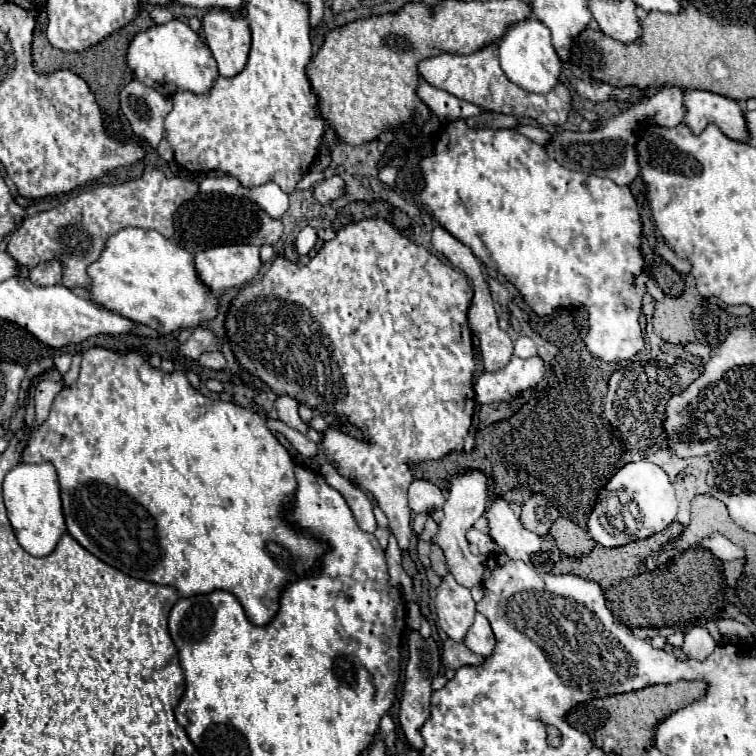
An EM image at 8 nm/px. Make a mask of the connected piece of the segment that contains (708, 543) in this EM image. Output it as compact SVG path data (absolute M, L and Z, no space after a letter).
M711 535L709 539L703 539L701 547L711 549L713 555L719 557L719 559L739 559L739 557L745 557L745 551L739 545L731 543L723 535Z

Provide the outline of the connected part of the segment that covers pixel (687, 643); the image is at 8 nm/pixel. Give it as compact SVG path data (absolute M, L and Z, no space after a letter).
M695 625L691 627L687 633L685 633L685 641L681 645L681 651L689 657L689 659L697 659L697 661L703 661L707 659L713 649L717 647L717 643L713 641L713 637L709 635L709 631L701 625Z

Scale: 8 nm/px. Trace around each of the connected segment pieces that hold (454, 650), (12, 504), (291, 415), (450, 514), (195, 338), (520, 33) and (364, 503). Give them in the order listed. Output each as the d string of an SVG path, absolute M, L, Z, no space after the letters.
M447 639L445 645L443 645L443 665L445 667L459 669L459 667L465 667L465 665L479 665L483 661L485 659L481 655L475 655L463 643Z
M51 463L17 465L15 469L11 469L5 475L3 499L5 499L5 507L7 507L7 517L15 529L15 535L17 535L21 547L27 553L31 553L33 557L49 555L57 547L61 535L67 531L55 467Z
M287 395L277 397L277 401L275 401L277 417L279 417L283 423L287 423L289 427L297 429L299 433L307 433L307 429L309 429L309 427L301 421L301 417L299 417L299 413L297 413L297 407L299 407L299 403L297 403L295 399L287 397Z
M473 469L473 471L467 471L459 477L453 477L449 497L447 497L445 507L443 507L445 515L437 523L437 533L431 539L431 543L436 543L443 549L443 553L447 557L447 567L453 573L455 581L467 589L479 585L483 579L483 573L485 573L485 557L473 555L469 551L469 543L465 539L467 529L481 517L485 507L487 507L487 477L481 471Z
M197 327L191 333L191 337L185 343L179 345L181 355L185 355L187 359L199 359L201 353L205 353L205 351L217 351L217 349L219 349L217 337L211 331L203 329L203 327Z
M535 17L519 21L509 27L509 31L499 41L501 69L515 85L531 93L547 93L561 81L561 59L551 45L549 29Z
M327 463L327 465L321 467L321 475L323 475L323 479L325 479L333 489L337 489L337 491L345 497L347 505L351 507L351 511L353 511L353 515L355 515L357 525L359 525L363 531L373 533L373 531L377 529L377 523L375 523L373 505L371 505L371 499L367 497L367 493L363 493L359 487L355 487L349 479L341 477L331 463Z

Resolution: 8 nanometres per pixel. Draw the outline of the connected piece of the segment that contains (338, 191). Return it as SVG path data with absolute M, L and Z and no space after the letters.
M339 175L323 179L313 187L313 195L319 203L329 203L333 199L339 199L343 193L345 193L345 181Z

